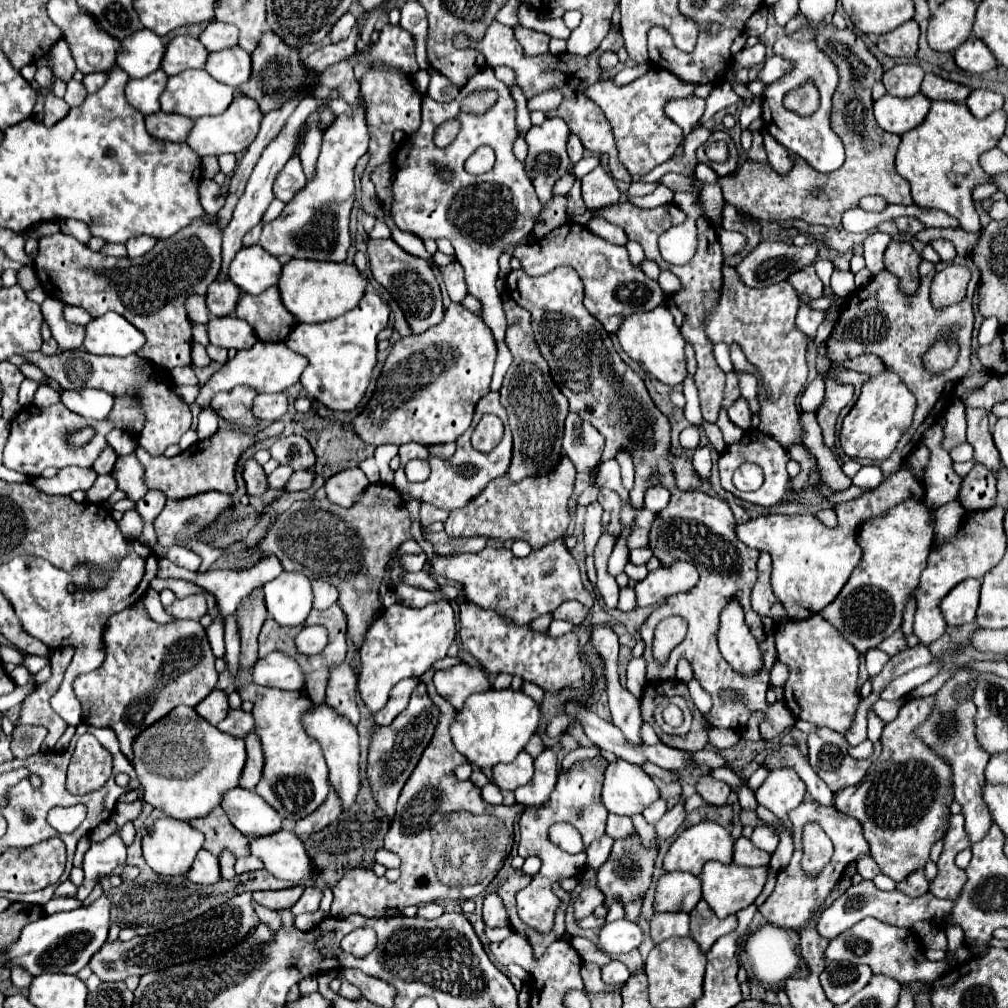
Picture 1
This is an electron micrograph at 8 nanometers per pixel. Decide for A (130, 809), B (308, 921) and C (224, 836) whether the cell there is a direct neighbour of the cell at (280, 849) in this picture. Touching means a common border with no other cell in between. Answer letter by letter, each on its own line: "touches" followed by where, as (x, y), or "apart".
A: apart
B: apart
C: touches (249, 847)

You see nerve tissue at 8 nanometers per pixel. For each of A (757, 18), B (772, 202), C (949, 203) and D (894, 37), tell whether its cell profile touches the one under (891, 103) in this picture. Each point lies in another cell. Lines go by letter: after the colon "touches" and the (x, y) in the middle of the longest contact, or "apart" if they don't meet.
A: apart
B: touches (880, 126)
C: touches (920, 123)
D: apart

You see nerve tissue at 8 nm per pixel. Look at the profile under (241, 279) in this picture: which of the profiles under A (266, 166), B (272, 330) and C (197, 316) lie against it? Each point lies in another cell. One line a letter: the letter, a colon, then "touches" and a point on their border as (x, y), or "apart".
A: touches (231, 262)
B: touches (260, 293)
C: apart

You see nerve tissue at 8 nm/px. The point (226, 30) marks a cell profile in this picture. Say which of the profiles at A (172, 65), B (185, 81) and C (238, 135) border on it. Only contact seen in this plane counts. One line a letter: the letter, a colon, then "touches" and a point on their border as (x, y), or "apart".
A: touches (203, 45)
B: apart
C: apart

